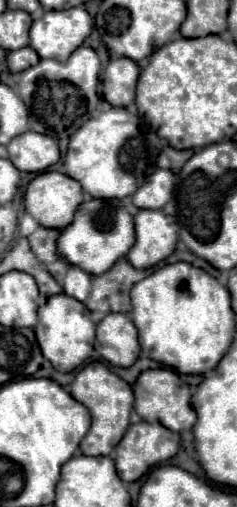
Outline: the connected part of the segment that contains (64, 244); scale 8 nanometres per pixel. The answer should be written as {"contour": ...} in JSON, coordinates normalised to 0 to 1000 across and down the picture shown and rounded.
{"contour":[[[371,394],[354,398],[295,446],[253,458],[245,497],[312,525],[354,529],[371,540],[447,536],[489,513],[540,501],[565,481],[565,434],[506,394]]]}

